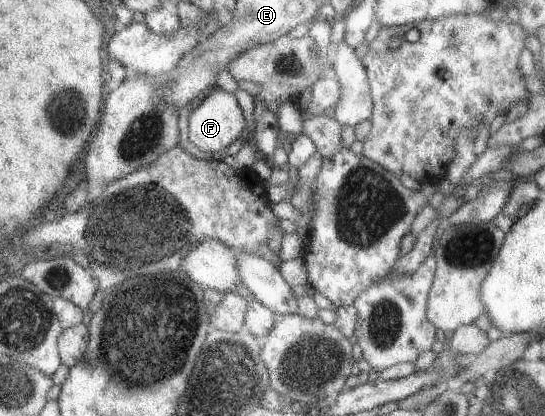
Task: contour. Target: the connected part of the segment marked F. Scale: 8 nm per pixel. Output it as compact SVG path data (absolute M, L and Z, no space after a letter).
M214 89L204 97L200 104L184 116L187 121L187 137L190 145L202 151L223 150L234 139L243 134L247 120L234 96L227 91Z

